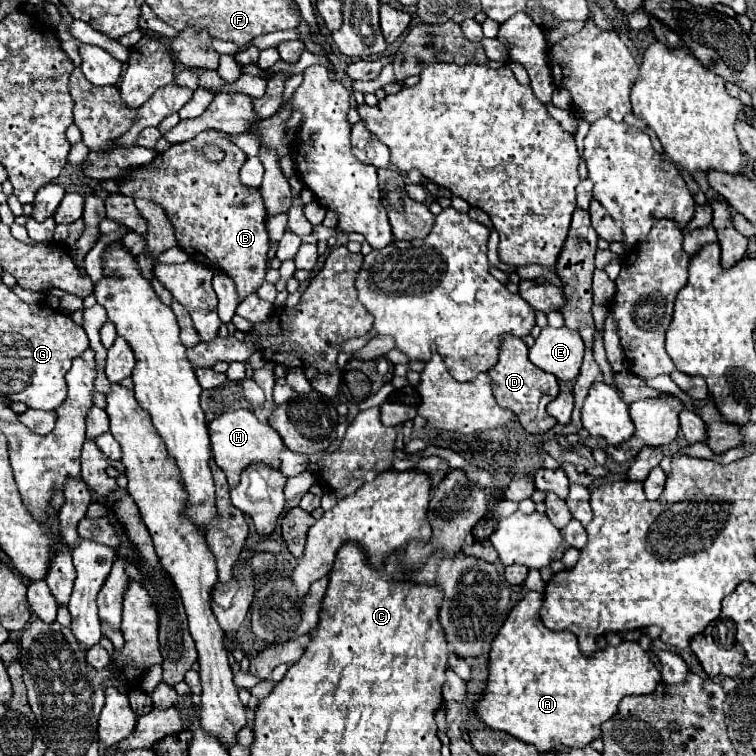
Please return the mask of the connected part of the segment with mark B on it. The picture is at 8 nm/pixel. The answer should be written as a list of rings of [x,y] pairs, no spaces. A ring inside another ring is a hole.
[[[204,131],[192,141],[172,145],[168,151],[158,153],[154,161],[132,169],[122,179],[116,177],[124,195],[158,203],[172,221],[178,245],[192,261],[224,271],[236,283],[240,301],[264,283],[268,261],[266,253],[270,249],[266,233],[268,213],[262,195],[258,189],[246,187],[238,177],[244,161],[244,151],[238,149],[226,135],[218,131]],[[204,143],[216,143],[226,153],[224,161],[206,161],[200,153]]]

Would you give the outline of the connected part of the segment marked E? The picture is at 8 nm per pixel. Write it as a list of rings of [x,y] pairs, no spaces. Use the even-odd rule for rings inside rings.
[[[544,327],[534,347],[530,349],[530,361],[538,369],[552,373],[560,381],[570,381],[578,377],[582,357],[584,341],[580,333],[574,333],[568,327]]]

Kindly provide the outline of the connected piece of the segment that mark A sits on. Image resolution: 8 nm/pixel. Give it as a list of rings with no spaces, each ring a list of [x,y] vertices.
[[[530,591],[530,593],[526,593],[526,597],[524,597],[522,601],[518,601],[518,603],[514,605],[514,609],[510,611],[508,619],[506,619],[504,625],[500,627],[500,631],[498,631],[498,635],[494,637],[492,647],[490,647],[488,683],[486,683],[486,689],[484,689],[482,699],[474,703],[474,713],[476,713],[488,727],[506,731],[506,733],[518,737],[520,741],[526,741],[526,743],[536,745],[536,747],[540,749],[540,753],[556,751],[556,749],[560,749],[560,747],[570,747],[570,749],[586,747],[588,743],[592,743],[594,739],[600,737],[600,725],[602,725],[604,721],[608,721],[608,719],[618,711],[618,703],[622,701],[622,697],[626,697],[626,695],[646,695],[646,693],[650,693],[650,691],[656,689],[656,685],[660,683],[660,671],[656,671],[656,667],[654,667],[654,663],[650,661],[650,657],[646,655],[646,651],[642,651],[642,647],[640,647],[638,643],[634,643],[634,641],[622,641],[618,647],[606,647],[604,651],[596,651],[594,657],[590,657],[590,659],[584,657],[584,655],[580,653],[580,649],[578,649],[578,641],[576,641],[574,633],[570,633],[570,631],[550,631],[550,629],[544,627],[544,623],[540,621],[540,615],[538,615],[540,607],[542,607],[542,597],[540,597],[540,593]]]

